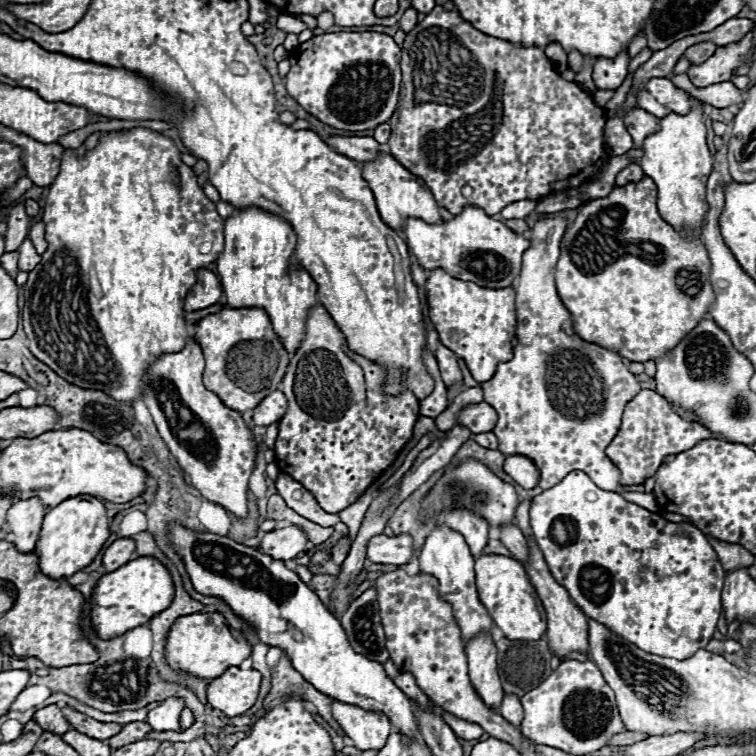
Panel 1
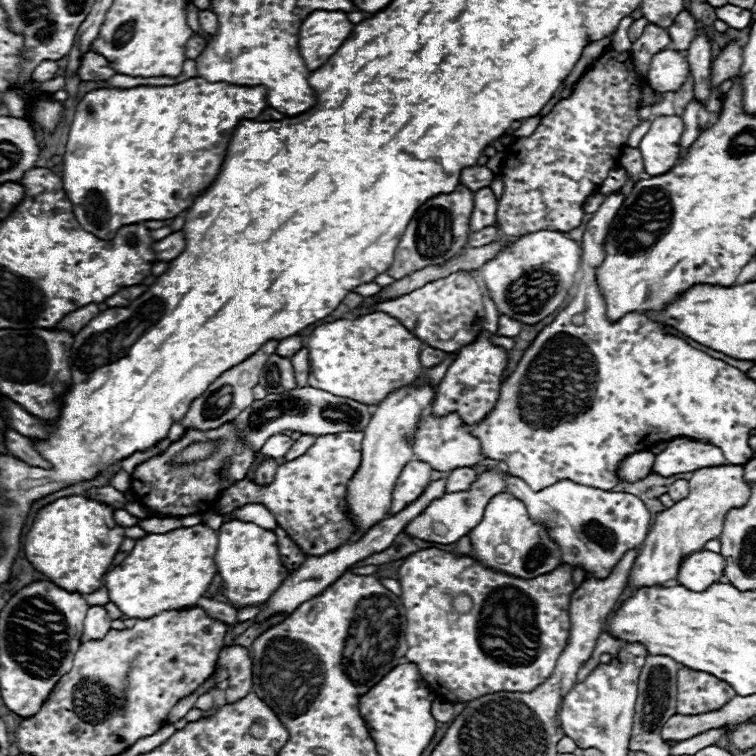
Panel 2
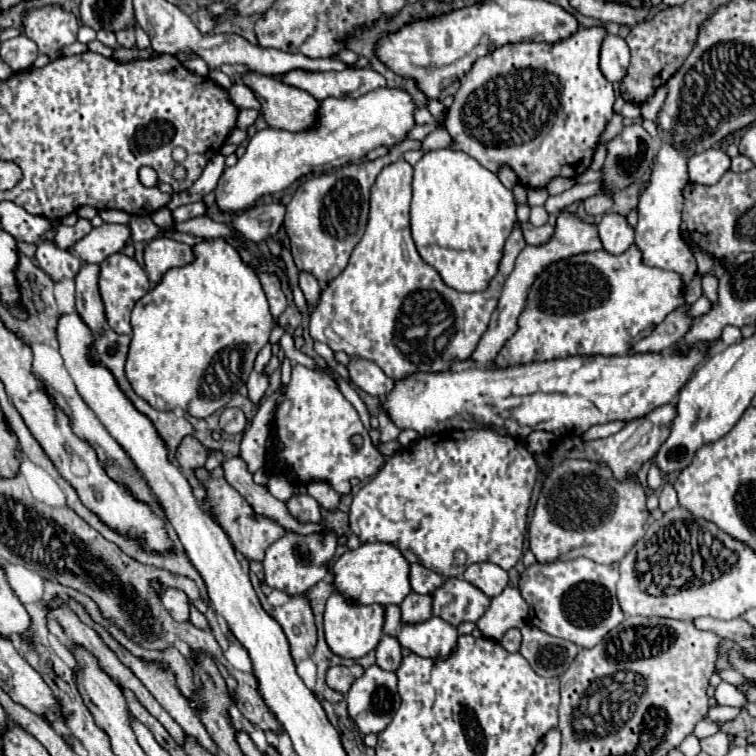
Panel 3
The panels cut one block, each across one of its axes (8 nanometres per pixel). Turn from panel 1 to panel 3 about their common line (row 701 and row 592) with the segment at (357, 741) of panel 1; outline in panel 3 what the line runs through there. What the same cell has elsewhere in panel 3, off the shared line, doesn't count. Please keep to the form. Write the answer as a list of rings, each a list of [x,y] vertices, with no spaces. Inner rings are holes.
[[[334,592],[326,602],[324,632],[326,632],[328,646],[336,656],[352,658],[352,660],[366,656],[380,642],[382,626],[384,626],[384,608],[380,604],[356,608],[354,604],[344,604],[344,596],[340,596],[338,592]]]

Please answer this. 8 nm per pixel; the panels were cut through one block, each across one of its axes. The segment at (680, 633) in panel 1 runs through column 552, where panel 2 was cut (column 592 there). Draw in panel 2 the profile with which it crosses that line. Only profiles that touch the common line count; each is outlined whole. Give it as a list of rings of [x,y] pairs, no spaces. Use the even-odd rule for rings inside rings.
[[[508,476],[508,492],[526,504],[532,520],[548,520],[542,524],[560,548],[560,564],[568,564],[572,568],[580,566],[586,576],[600,580],[608,578],[628,550],[640,548],[650,532],[650,510],[638,496],[628,492],[600,490],[572,480],[560,480],[534,492],[516,476]]]

